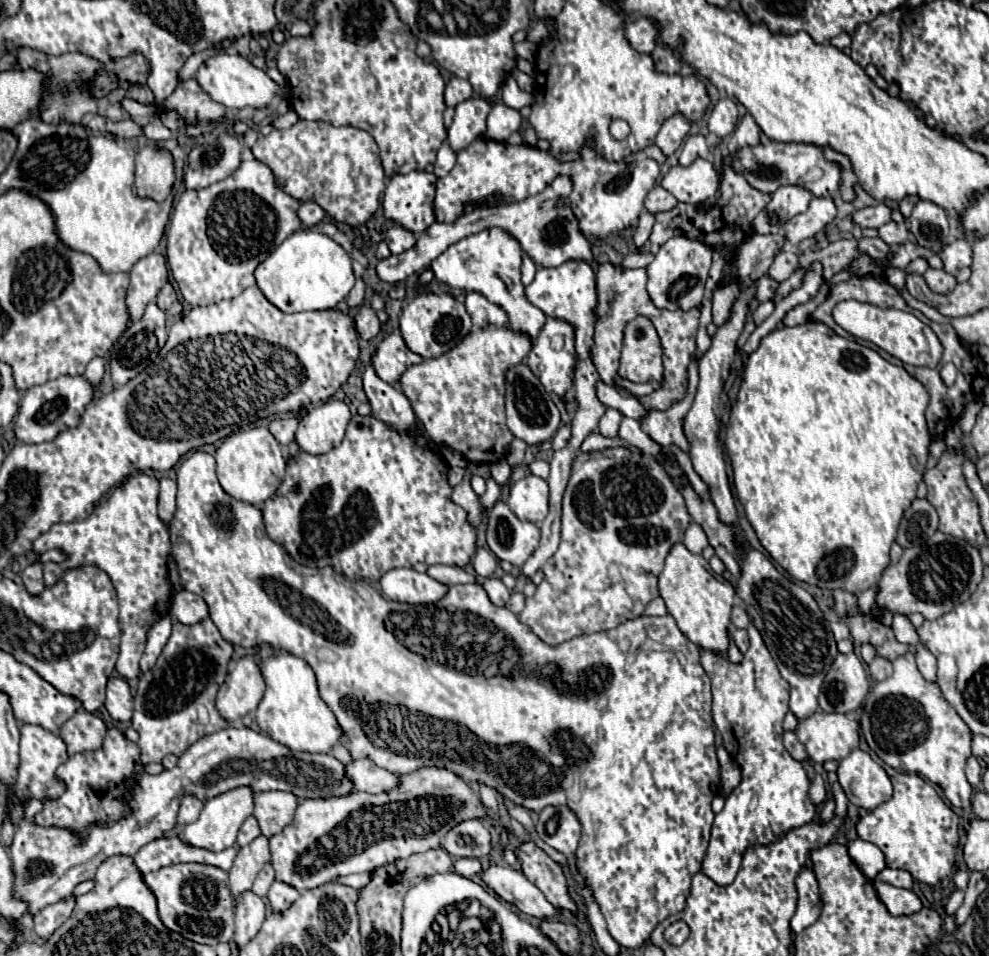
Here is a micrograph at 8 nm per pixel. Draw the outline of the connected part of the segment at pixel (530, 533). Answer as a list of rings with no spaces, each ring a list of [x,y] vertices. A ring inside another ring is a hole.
[[[497,502],[487,512],[487,544],[491,552],[513,566],[523,566],[539,544],[539,528],[519,520],[505,502]]]

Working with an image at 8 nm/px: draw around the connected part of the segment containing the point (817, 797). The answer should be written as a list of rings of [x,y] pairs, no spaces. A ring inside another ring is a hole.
[[[817,774],[815,776],[815,780],[811,782],[809,794],[811,794],[811,800],[813,800],[813,804],[821,804],[821,802],[825,800],[825,781],[820,774]]]

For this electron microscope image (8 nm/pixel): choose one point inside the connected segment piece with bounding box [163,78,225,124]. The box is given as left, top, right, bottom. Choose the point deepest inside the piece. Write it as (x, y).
(192, 102)

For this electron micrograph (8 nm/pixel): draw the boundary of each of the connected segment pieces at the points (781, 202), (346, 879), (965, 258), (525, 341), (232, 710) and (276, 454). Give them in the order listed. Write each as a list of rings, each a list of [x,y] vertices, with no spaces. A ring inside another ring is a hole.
[[[781,186],[773,192],[771,202],[753,220],[755,234],[779,234],[783,226],[797,214],[805,212],[811,192],[801,186]]]
[[[365,872],[365,874],[349,874],[349,876],[339,876],[339,878],[333,878],[333,882],[337,884],[343,884],[343,886],[351,886],[351,888],[363,888],[367,882],[369,882],[371,874]]]
[[[955,240],[955,242],[949,242],[947,246],[943,246],[939,256],[943,260],[943,270],[955,276],[961,268],[971,266],[973,246],[969,240]]]
[[[509,326],[477,328],[447,354],[407,368],[397,384],[409,398],[425,434],[437,446],[453,448],[471,464],[493,464],[505,458],[507,446],[515,438],[505,424],[505,374],[511,366],[523,364],[531,346],[533,338],[519,334]]]
[[[245,656],[231,666],[223,686],[219,688],[217,710],[227,722],[235,724],[247,712],[257,708],[263,690],[265,682],[259,672],[259,664],[253,656]]]
[[[253,428],[229,436],[217,448],[215,460],[217,460],[219,484],[223,486],[223,490],[233,498],[253,506],[261,506],[267,498],[271,498],[271,494],[275,494],[275,490],[281,486],[285,478],[287,462],[281,454],[279,442],[273,438],[273,434],[267,428]]]

